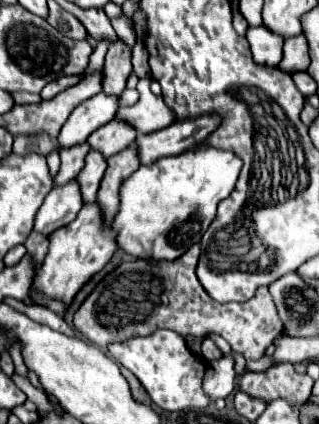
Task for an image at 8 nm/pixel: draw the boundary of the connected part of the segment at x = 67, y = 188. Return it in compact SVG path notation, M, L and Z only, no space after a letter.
M75 180L61 188L53 188L37 212L33 230L51 236L55 230L67 226L77 216L81 206L81 192Z

